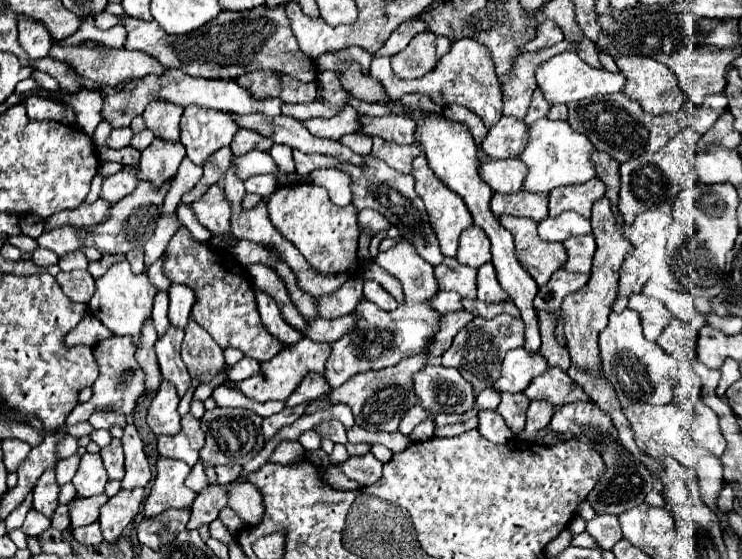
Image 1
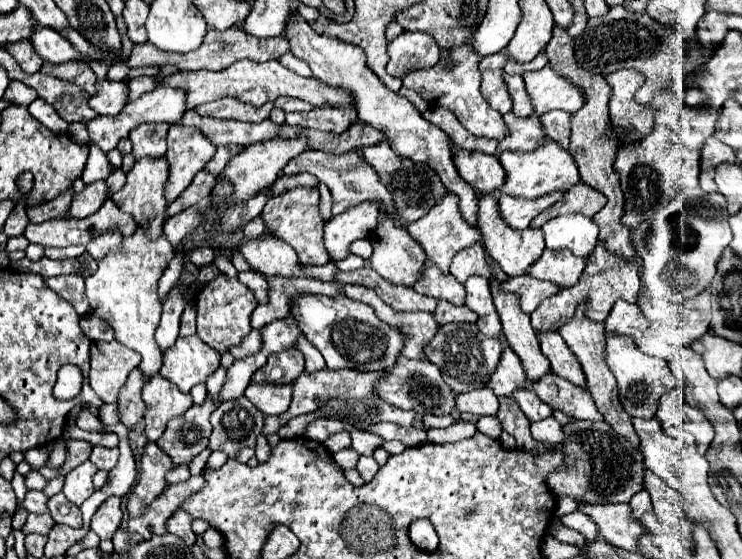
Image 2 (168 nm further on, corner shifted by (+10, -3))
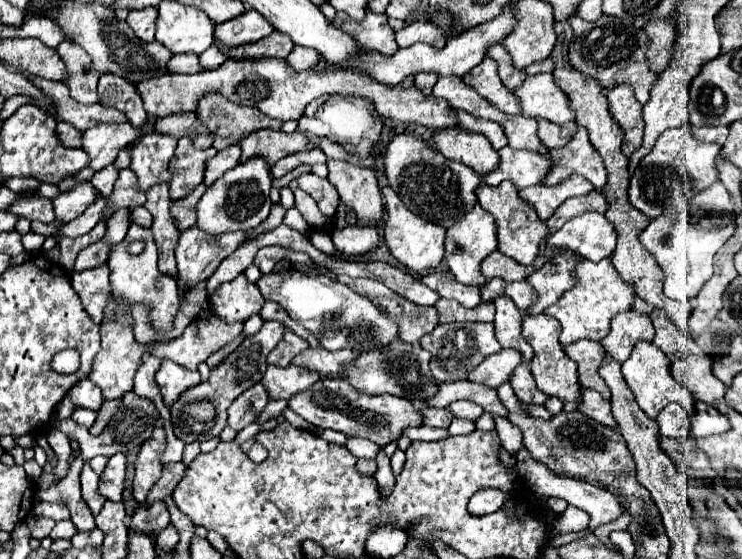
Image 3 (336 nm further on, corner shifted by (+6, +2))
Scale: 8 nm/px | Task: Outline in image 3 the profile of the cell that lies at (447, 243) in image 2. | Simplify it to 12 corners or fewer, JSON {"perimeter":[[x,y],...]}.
{"perimeter":[[474,205],[446,229],[444,263],[456,281],[484,285],[480,261],[496,225]]}

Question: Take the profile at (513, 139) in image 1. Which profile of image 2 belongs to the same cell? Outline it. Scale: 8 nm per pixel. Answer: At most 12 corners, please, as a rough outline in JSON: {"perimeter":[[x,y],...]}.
{"perimeter":[[504,114],[502,150],[532,151],[546,140],[536,115]]}

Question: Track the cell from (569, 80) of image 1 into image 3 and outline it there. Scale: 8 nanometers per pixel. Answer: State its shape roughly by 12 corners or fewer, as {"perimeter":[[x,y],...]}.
{"perimeter":[[552,73],[528,77],[514,93],[524,117],[574,121]]}

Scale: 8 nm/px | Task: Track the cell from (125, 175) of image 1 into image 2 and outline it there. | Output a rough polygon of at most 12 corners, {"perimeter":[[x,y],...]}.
{"perimeter":[[106,182],[84,186],[72,198],[70,218],[86,218],[106,200]]}

